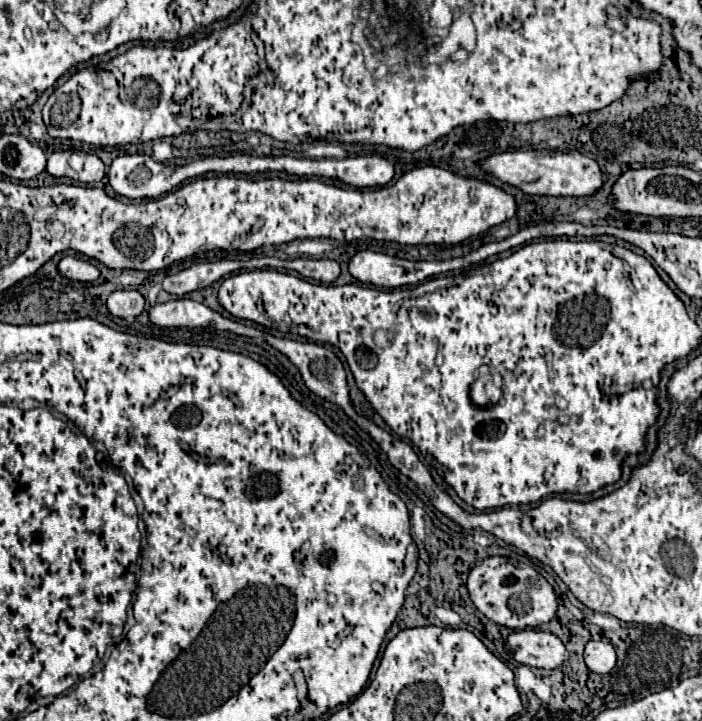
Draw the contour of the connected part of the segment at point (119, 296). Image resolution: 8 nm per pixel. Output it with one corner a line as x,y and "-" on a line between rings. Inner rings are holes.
122,289
122,291
114,291
108,297
106,305
108,305
108,311
112,315
126,319
126,317
138,317
144,311
146,301
144,301
140,291
136,291
136,289

